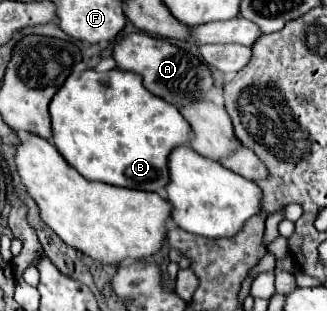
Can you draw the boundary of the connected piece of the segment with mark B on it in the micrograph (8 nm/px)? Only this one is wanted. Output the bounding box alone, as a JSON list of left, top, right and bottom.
[49,69,191,197]

